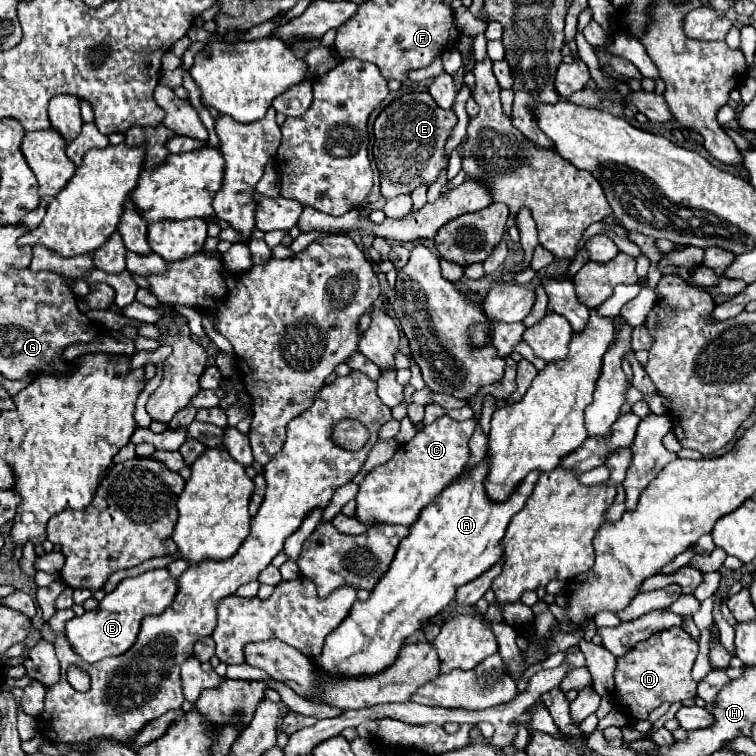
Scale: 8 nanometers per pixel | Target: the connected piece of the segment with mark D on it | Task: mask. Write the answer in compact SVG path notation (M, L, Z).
M670 628L652 634L648 640L638 642L616 664L614 682L618 706L624 708L632 720L646 720L646 716L662 702L684 702L696 698L696 682L692 680L692 666L698 656L698 642L682 628Z

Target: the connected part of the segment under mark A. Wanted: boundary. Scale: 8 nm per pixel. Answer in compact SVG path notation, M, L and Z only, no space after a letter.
M488 458L482 460L476 468L472 468L468 476L462 476L454 484L444 488L440 498L436 498L432 506L422 510L418 522L410 526L410 536L400 542L388 572L372 588L368 600L356 600L348 618L334 632L326 636L322 652L316 658L312 658L318 672L324 672L326 676L352 676L352 678L376 676L384 672L388 666L396 662L398 652L404 646L406 638L412 636L424 622L428 622L438 612L442 612L454 600L458 586L472 582L474 578L478 578L482 572L486 572L490 566L494 566L500 560L500 556L504 554L502 538L506 526L510 518L516 512L520 512L522 506L526 504L540 472L530 472L506 502L492 502L486 496L484 474L488 474Z

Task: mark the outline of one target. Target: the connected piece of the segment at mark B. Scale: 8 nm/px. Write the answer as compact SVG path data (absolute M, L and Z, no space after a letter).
M166 568L148 570L134 578L124 578L114 592L106 594L100 600L96 610L66 622L66 638L70 640L72 648L90 664L108 656L120 656L134 644L142 618L148 614L164 612L164 608L172 604L176 592L178 592L178 580L170 576Z

